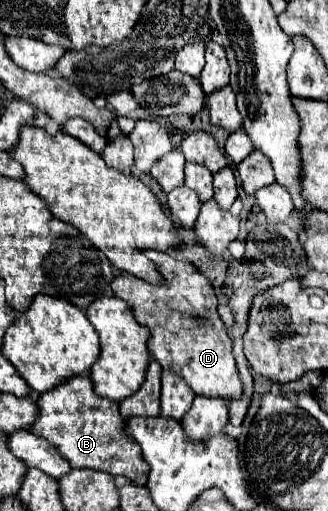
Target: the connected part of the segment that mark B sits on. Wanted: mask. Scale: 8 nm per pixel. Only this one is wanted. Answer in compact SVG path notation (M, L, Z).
M75 376L55 390L41 394L37 406L41 414L31 432L49 440L69 460L71 468L91 468L111 476L121 474L145 486L149 466L145 466L137 442L121 434L121 430L125 430L125 420L119 414L119 402L97 396L89 376Z

